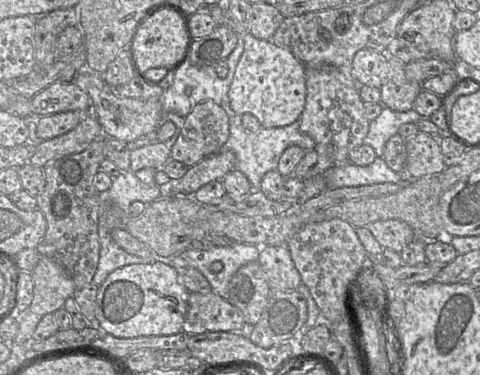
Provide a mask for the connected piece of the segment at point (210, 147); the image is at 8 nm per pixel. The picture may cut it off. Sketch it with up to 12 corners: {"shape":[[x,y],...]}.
{"shape":[[212,100],[185,117],[170,158],[191,167],[222,150],[225,110]]}

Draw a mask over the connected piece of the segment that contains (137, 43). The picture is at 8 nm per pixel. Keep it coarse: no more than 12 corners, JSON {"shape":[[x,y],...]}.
{"shape":[[147,17],[133,43],[139,70],[176,64],[187,35],[181,17]]}

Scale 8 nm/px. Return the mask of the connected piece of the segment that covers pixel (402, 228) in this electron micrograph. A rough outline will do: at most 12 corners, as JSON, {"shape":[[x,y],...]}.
{"shape":[[379,220],[367,228],[397,253],[418,238],[407,223]]}

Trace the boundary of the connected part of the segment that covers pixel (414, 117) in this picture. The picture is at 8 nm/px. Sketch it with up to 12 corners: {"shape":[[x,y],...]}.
{"shape":[[384,106],[370,121],[364,143],[382,157],[385,144],[403,124],[424,118],[414,109],[397,112]]}

